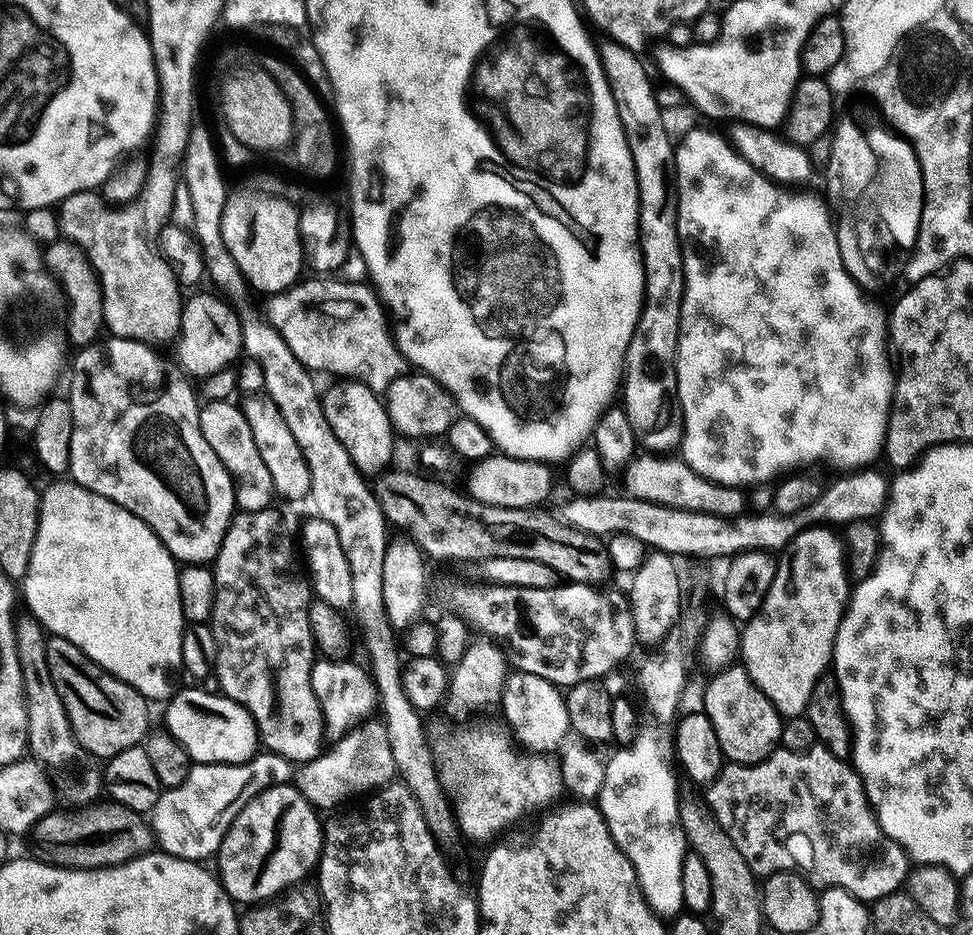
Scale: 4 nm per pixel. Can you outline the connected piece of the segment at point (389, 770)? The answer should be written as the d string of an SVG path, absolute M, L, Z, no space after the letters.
M380 718L367 720L360 722L365 722L365 724L357 723L350 731L339 737L333 743L336 745L332 749L329 747L321 751L316 759L299 765L294 776L294 784L300 789L300 793L312 803L313 808L323 810L323 808L333 807L332 809L335 809L348 802L343 802L343 800L348 800L351 796L358 795L359 792L368 794L373 790L383 788L386 784L393 783L397 775L396 764L394 755L391 754L384 721Z

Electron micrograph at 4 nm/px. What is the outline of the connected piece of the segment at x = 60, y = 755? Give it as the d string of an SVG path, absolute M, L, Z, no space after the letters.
M30 614L21 615L16 623L16 645L18 662L22 666L24 705L28 711L27 751L47 771L53 793L68 803L65 805L87 806L99 801L105 791L104 769L101 761L91 756L74 734L62 698L58 698L58 690L50 678L50 666L46 666L46 633Z

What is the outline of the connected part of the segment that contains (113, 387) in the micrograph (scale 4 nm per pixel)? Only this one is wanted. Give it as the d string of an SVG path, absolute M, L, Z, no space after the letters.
M107 337L108 340L98 340L89 345L85 345L75 362L75 374L70 384L70 394L68 401L71 406L71 414L74 417L74 432L70 442L70 466L69 477L75 484L82 485L83 488L92 493L100 494L104 498L109 498L116 505L123 509L130 510L136 517L146 522L154 530L157 538L163 542L174 560L182 564L209 563L215 559L217 550L220 549L222 538L226 538L226 530L229 523L237 511L236 489L233 486L232 476L222 465L218 454L214 453L205 435L202 434L200 422L200 400L191 386L193 383L186 377L186 374L173 359L166 359L158 354L151 345L141 340L122 339L120 337Z

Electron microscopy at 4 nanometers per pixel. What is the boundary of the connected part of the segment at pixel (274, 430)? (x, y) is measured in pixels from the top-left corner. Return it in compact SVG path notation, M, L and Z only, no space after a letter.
M248 394L243 399L244 417L246 422L250 422L250 434L254 434L258 454L262 454L266 467L270 469L270 479L274 482L277 497L281 501L300 500L303 496L305 499L312 490L310 466L302 454L302 446L298 446L298 438L290 434L290 426L286 426L282 410L278 410L266 394Z

